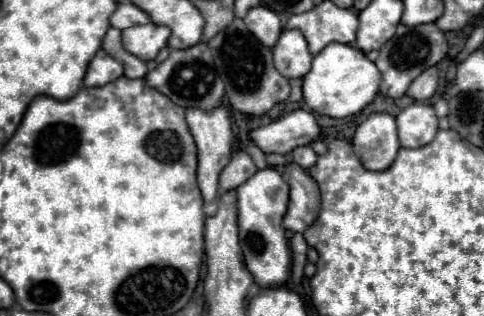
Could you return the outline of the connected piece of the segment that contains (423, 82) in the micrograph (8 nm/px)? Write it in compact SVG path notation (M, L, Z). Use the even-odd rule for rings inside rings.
M433 66L433 68L427 68L427 72L421 72L413 80L407 94L413 100L429 100L431 96L435 96L437 88L439 88L439 70L437 70L437 66Z

